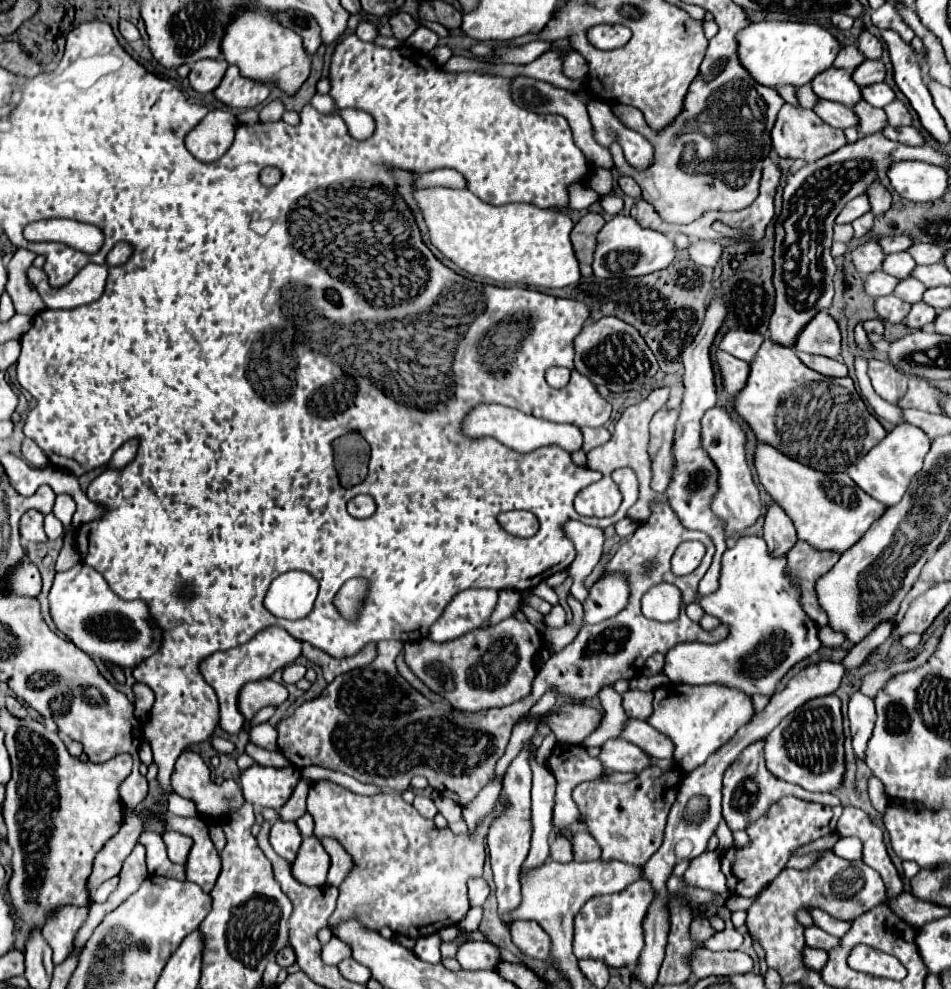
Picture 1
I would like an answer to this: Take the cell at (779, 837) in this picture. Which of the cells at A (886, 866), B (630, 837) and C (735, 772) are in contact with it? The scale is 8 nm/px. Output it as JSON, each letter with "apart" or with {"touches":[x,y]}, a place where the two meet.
{"A":{"touches":[838,818]},"B":"apart","C":{"touches":[796,797]}}

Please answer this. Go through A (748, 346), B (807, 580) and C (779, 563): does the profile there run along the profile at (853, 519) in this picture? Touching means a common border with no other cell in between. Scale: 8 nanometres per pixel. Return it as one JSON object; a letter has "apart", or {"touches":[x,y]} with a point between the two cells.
{"A":"apart","B":{"touches":[816,548]},"C":"apart"}

